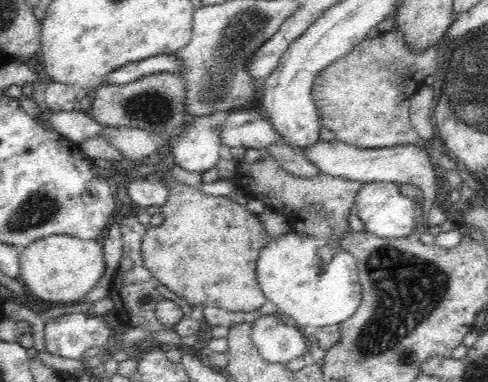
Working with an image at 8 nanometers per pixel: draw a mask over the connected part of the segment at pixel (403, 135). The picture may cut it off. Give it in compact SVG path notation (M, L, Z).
M394 28L375 38L364 38L346 56L328 64L315 79L312 86L314 102L319 114L319 123L334 132L335 139L358 148L392 148L402 144L425 144L432 154L434 144L424 141L411 123L409 113L412 96L418 88L430 82L438 66L438 46L416 51L408 47L404 33Z

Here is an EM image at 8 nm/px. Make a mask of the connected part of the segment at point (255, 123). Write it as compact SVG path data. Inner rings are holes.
M238 109L229 113L222 120L220 143L234 148L243 146L246 149L266 149L270 144L278 144L285 140L274 129L268 120L257 116L253 110Z

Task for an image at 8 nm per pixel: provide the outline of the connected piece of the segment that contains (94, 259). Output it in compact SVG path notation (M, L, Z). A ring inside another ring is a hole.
M66 235L47 236L21 249L19 267L19 277L30 294L53 304L76 304L85 301L86 294L104 274L103 246L96 240L82 240Z

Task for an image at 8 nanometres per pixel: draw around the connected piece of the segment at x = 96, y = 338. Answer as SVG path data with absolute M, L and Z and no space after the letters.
M91 312L85 314L66 314L49 319L44 330L48 353L85 363L86 359L83 356L86 350L93 347L103 347L114 339L114 331L103 319L100 316L93 316Z

